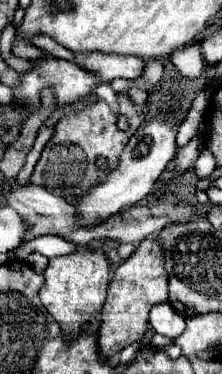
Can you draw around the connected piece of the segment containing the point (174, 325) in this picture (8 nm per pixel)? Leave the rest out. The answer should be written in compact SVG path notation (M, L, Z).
M159 303L157 307L153 307L149 313L149 323L155 333L169 339L179 337L185 331L185 319L169 303Z

